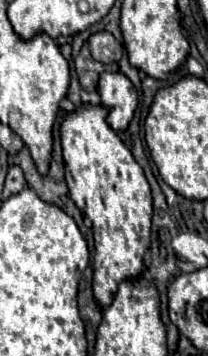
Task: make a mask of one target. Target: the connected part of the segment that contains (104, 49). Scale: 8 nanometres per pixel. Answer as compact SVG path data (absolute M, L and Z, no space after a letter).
M110 32L92 34L88 38L88 46L90 46L92 58L102 62L102 64L118 62L122 58L122 46L116 42L116 38Z

